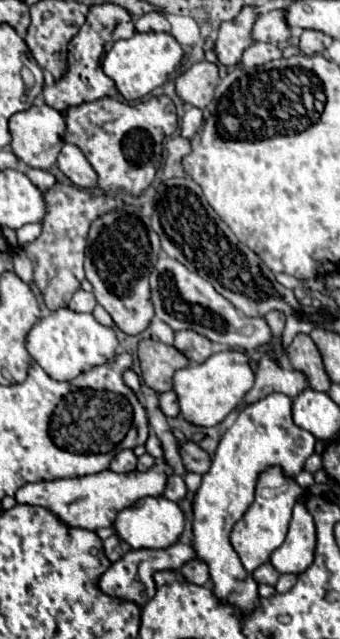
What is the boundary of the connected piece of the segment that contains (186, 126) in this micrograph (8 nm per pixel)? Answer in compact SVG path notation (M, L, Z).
M189 107L189 109L185 111L183 119L181 119L181 135L187 137L187 139L191 139L191 137L197 133L197 129L201 127L201 123L203 123L201 109Z

